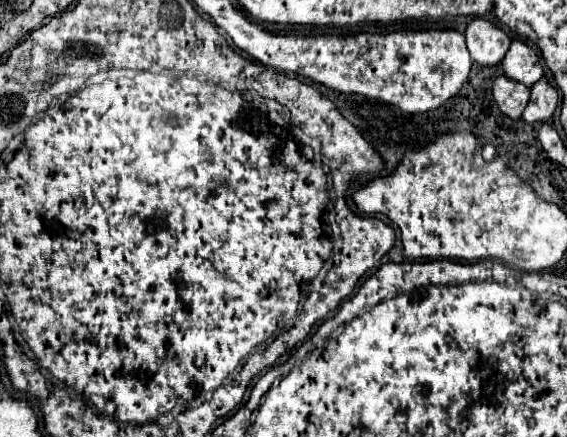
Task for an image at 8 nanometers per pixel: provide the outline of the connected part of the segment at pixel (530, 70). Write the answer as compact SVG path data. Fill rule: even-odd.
M521 40L511 42L511 48L505 54L501 68L507 78L511 78L527 88L531 88L543 76L543 68L539 64L537 52Z

